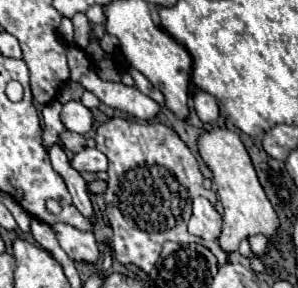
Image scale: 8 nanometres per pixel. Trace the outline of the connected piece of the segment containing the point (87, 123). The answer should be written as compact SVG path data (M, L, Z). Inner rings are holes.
M69 101L63 105L61 121L69 131L75 133L89 133L93 129L93 115L81 101Z

